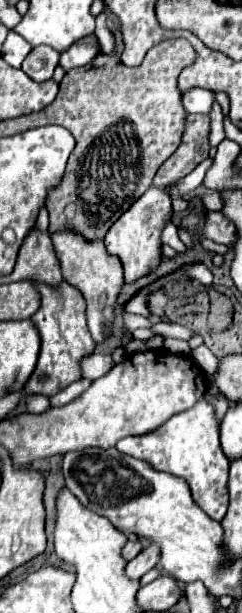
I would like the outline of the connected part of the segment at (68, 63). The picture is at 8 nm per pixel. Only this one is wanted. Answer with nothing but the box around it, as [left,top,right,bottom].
[59,34,98,72]

